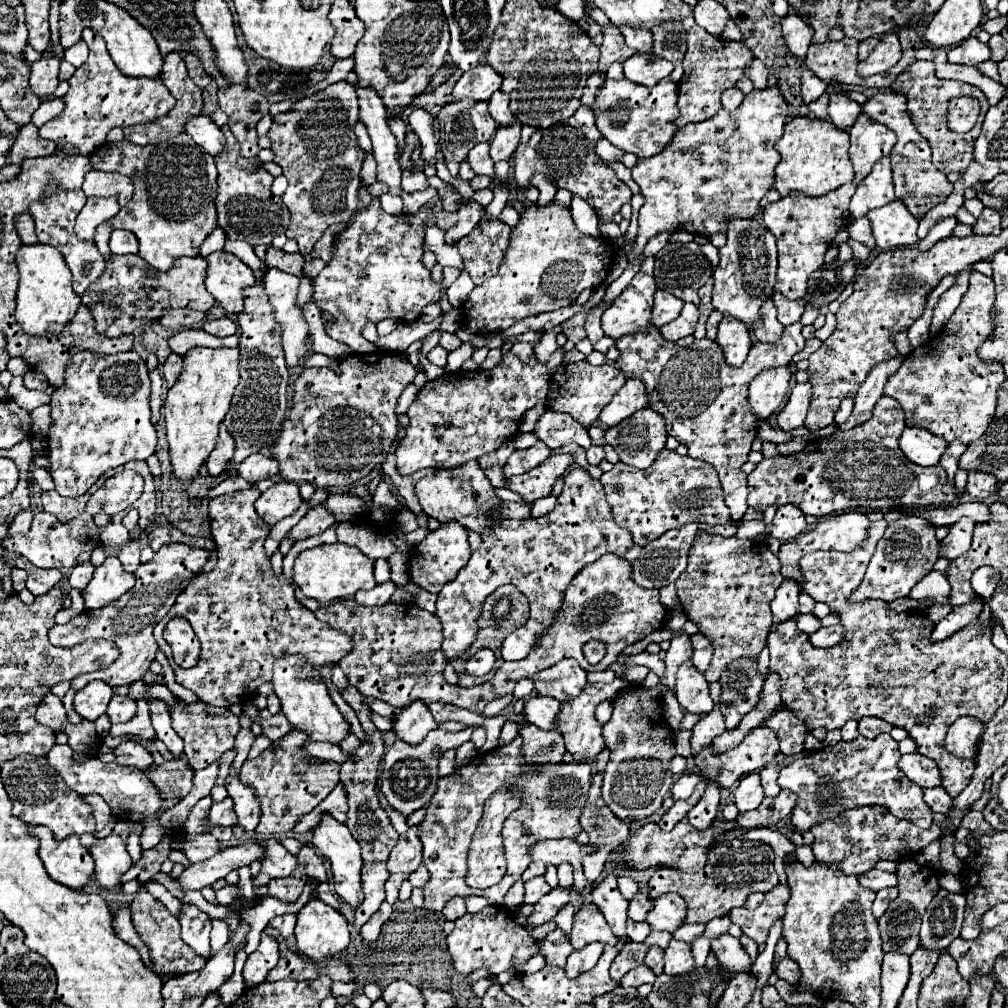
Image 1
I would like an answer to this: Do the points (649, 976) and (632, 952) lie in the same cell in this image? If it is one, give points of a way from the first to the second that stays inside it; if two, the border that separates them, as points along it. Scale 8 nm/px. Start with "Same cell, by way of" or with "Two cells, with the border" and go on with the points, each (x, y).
Two cells, with the border (620, 984), (621, 979), (629, 971), (631, 971), (631, 969), (636, 969), (639, 965), (644, 964)

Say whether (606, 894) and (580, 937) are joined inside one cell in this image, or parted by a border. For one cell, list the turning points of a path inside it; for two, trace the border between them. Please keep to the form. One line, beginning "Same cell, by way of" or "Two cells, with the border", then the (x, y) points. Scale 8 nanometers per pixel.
Two cells, with the border (593, 902), (605, 916), (614, 936), (622, 940)

